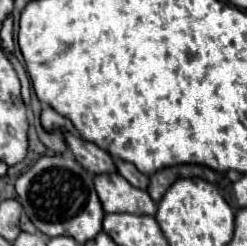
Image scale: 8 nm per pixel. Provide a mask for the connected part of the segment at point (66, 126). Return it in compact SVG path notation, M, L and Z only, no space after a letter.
M43 107L43 113L41 113L41 123L45 129L59 129L59 131L75 131L73 123L69 119L65 119L63 115L59 115L55 109L51 107Z

